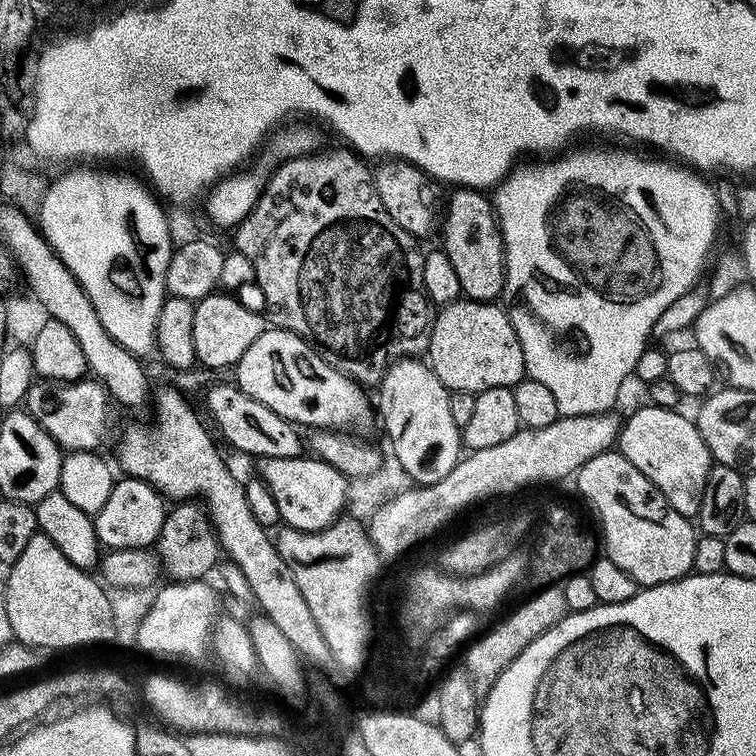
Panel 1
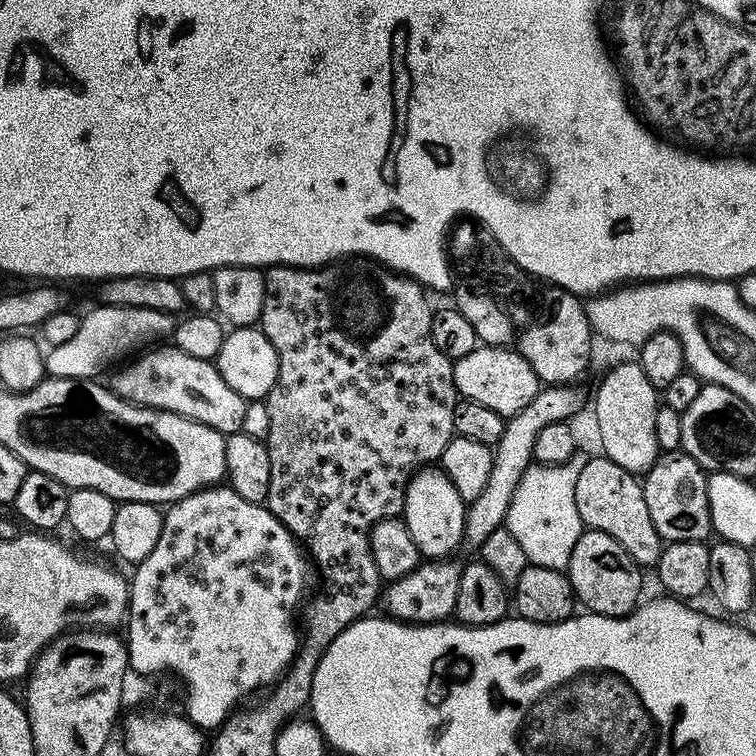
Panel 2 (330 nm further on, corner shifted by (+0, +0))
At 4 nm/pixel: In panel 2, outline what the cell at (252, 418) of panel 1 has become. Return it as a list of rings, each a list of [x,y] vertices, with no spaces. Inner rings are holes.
[[[164,346],[153,347],[128,362],[133,364],[120,366],[125,368],[117,367],[111,373],[112,391],[143,408],[165,408],[168,412],[177,412],[225,434],[241,431],[247,403],[244,397],[226,386],[215,363],[202,358],[190,358],[190,354],[182,354],[175,346],[160,347]]]

